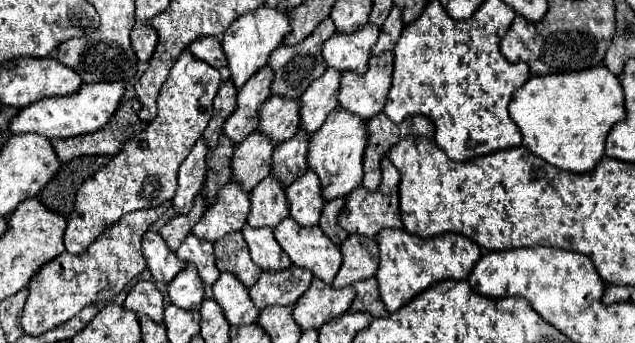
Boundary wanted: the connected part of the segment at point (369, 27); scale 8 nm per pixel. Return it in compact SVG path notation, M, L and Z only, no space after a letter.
M365 24L361 30L353 34L333 34L323 44L323 62L327 68L335 68L339 72L355 72L365 74L367 60L371 56L371 48L379 36L379 28L373 24Z

